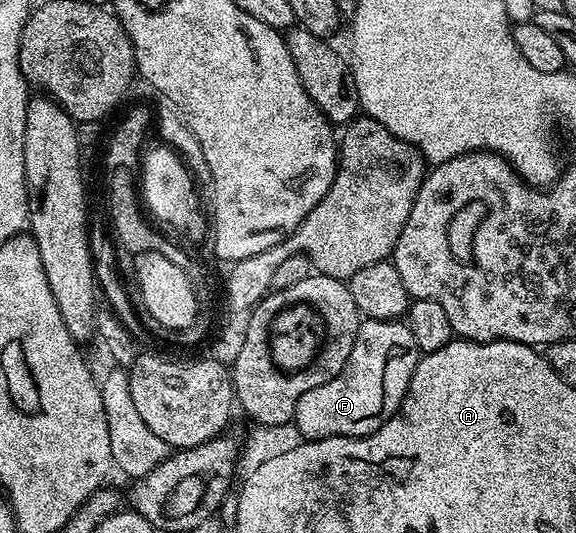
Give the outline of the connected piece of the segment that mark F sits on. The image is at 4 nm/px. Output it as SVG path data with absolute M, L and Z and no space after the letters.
M361 320L350 359L337 377L306 391L298 399L294 424L304 441L321 441L327 437L365 437L376 433L396 409L408 390L414 367L421 359L414 335L403 320Z

